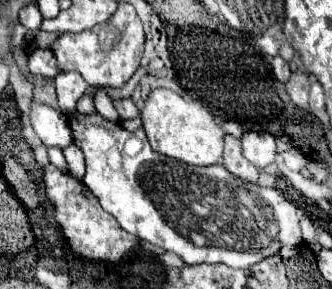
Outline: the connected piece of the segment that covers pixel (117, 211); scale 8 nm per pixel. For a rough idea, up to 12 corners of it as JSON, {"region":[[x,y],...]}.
{"region":[[69,114],[123,230],[187,264],[301,244],[297,208],[143,128]]}

